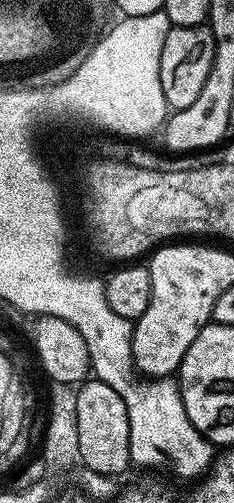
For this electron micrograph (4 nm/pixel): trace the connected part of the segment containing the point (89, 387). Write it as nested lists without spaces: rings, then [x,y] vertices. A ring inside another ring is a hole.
[[[95,377],[78,388],[76,417],[78,425],[78,456],[87,470],[118,477],[131,466],[129,457],[129,409],[122,395]]]

